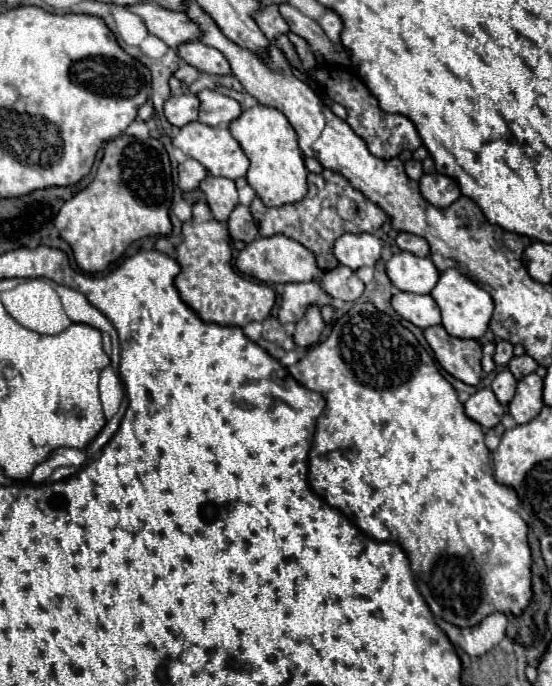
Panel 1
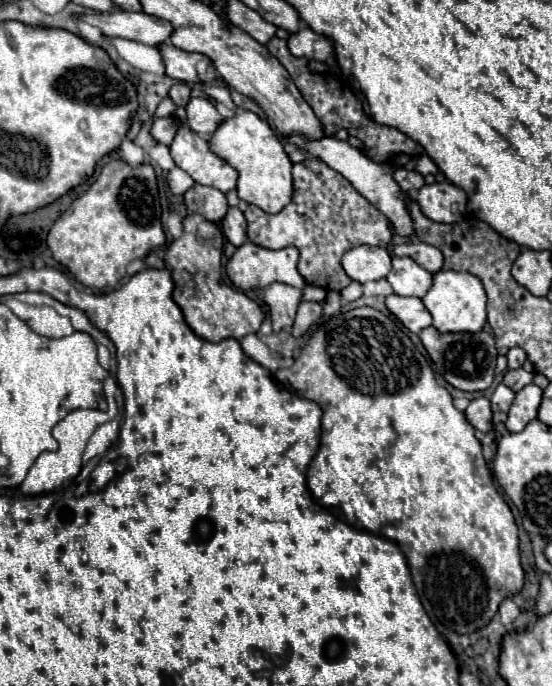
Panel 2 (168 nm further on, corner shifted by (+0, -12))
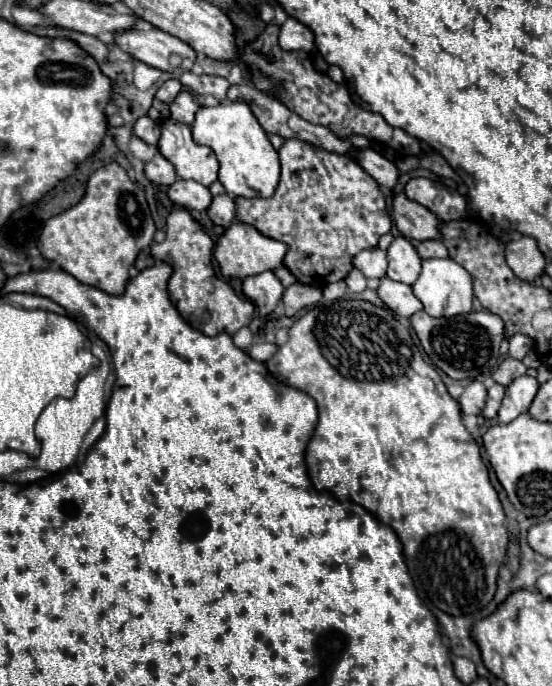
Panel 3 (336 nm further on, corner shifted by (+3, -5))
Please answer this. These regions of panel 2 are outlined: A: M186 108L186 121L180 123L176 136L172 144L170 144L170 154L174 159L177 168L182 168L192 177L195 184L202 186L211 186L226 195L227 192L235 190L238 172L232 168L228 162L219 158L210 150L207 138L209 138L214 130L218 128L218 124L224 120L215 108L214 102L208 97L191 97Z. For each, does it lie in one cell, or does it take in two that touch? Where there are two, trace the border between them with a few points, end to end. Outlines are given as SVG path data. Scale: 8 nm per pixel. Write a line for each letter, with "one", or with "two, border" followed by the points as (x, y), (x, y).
A: two, border (185, 121), (193, 131), (202, 134), (206, 138)

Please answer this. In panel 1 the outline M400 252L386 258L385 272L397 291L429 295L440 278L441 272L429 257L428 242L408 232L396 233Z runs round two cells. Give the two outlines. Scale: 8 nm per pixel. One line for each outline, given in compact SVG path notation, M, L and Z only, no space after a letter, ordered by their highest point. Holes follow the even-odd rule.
M408 232L396 233L396 245L403 252L410 252L420 258L429 257L430 248L428 242L420 236Z
M400 251L386 258L385 272L397 291L429 295L441 272L430 257L420 258L410 252Z

